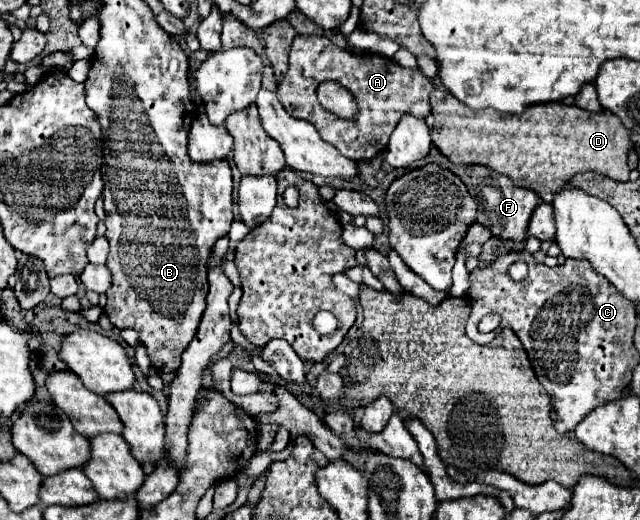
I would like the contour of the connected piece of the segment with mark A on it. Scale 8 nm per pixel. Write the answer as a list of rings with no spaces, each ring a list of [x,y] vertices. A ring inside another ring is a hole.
[[[295,36],[289,48],[289,70],[277,88],[277,100],[287,108],[291,116],[299,120],[311,122],[321,138],[333,144],[343,156],[359,162],[371,160],[385,152],[391,132],[395,124],[405,114],[413,114],[415,118],[427,118],[431,112],[429,94],[435,86],[429,78],[421,74],[421,70],[411,70],[399,66],[395,60],[371,54],[359,56],[349,50],[341,50],[325,36]],[[325,80],[333,80],[345,86],[357,100],[357,114],[355,118],[343,119],[327,111],[317,100],[317,86]],[[359,158],[359,160],[357,160]]]

